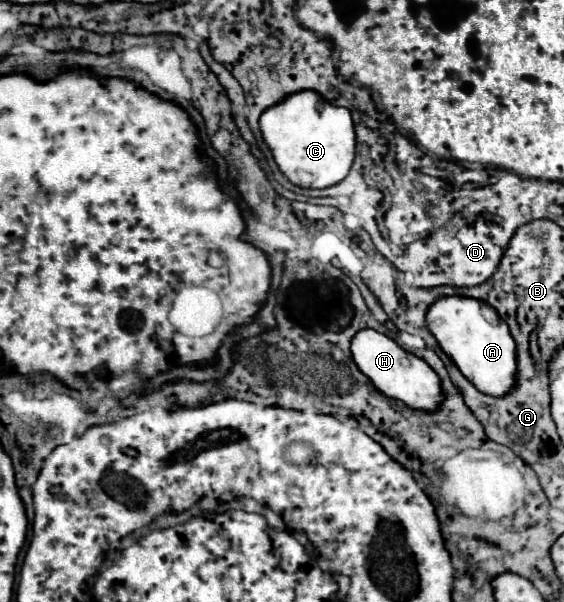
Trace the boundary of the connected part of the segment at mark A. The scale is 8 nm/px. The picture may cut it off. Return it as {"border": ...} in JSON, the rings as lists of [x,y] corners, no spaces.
{"border":[[[444,297],[432,303],[426,319],[428,329],[438,339],[442,351],[478,391],[492,397],[504,397],[516,387],[516,341],[504,319],[500,319],[488,303],[472,297]]]}

